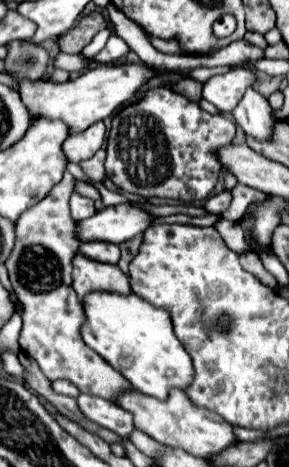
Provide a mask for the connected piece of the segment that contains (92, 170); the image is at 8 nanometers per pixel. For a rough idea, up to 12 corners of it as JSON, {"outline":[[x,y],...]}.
{"outline":[[100,148],[80,166],[96,182],[104,180],[106,150]]}

